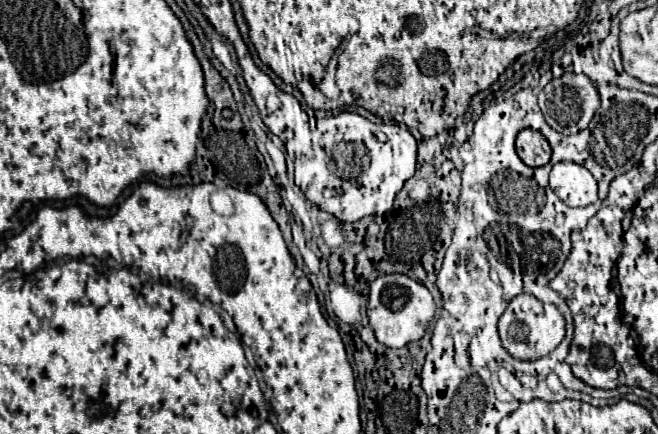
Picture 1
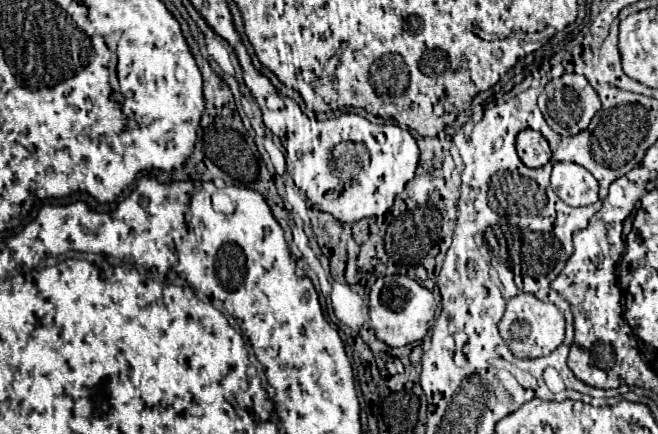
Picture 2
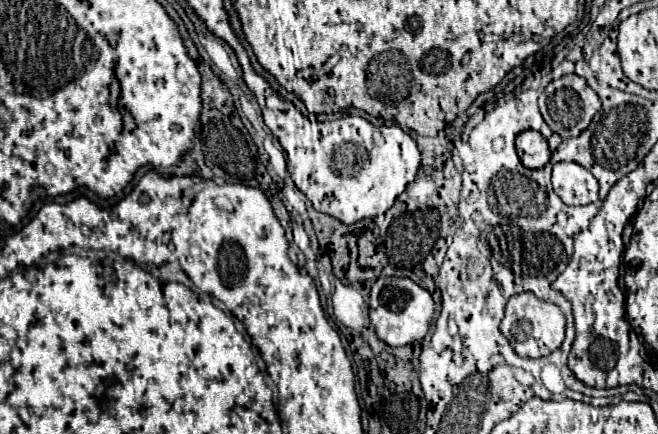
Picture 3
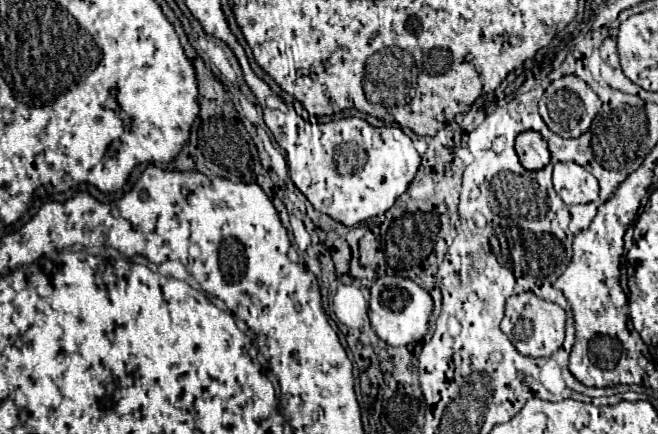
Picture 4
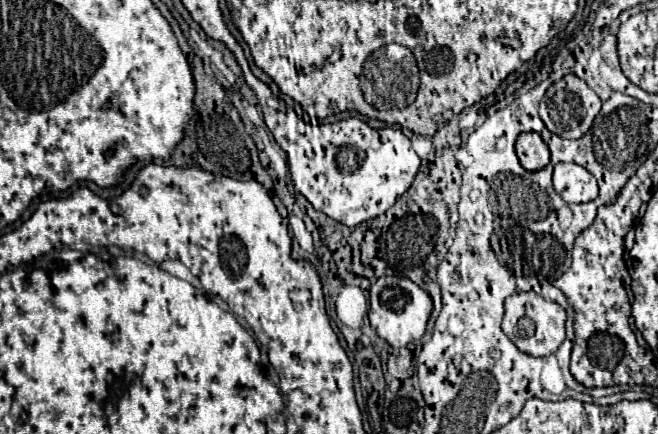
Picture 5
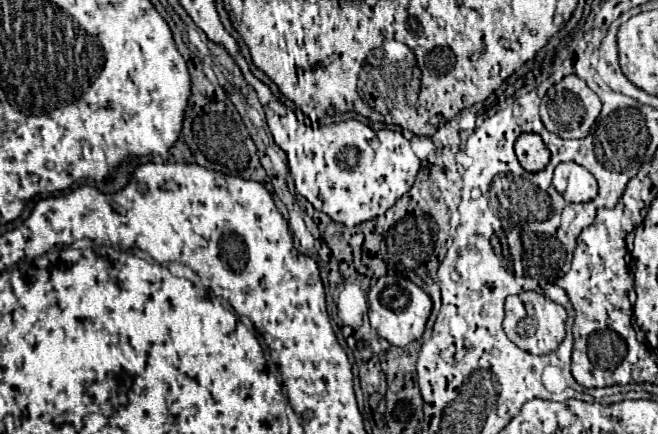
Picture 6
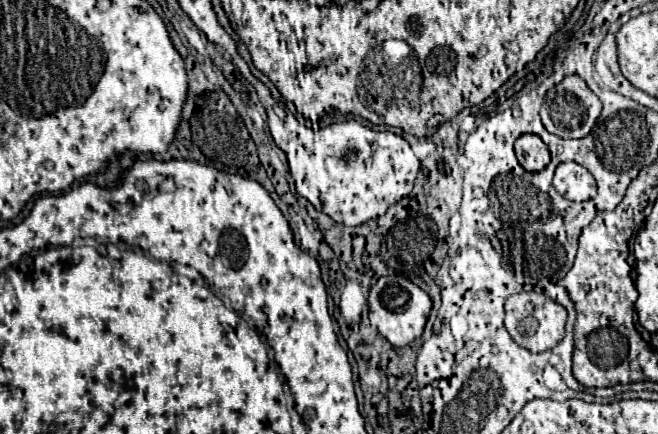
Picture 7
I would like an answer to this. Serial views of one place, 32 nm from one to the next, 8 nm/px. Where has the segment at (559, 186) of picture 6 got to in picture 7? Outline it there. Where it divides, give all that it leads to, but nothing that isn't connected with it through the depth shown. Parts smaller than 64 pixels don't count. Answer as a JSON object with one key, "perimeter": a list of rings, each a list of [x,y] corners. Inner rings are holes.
{"perimeter":[[[564,162],[556,168],[554,188],[558,194],[572,202],[584,202],[596,196],[594,176],[576,162]]]}

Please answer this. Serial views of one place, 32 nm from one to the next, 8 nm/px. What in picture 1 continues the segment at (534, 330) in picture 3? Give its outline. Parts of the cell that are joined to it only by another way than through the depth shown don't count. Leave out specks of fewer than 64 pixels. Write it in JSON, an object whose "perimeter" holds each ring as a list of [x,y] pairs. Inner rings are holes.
{"perimeter":[[[518,294],[510,300],[498,322],[498,332],[504,348],[520,360],[536,360],[548,356],[564,340],[564,316],[554,304],[544,304],[532,294]]]}

